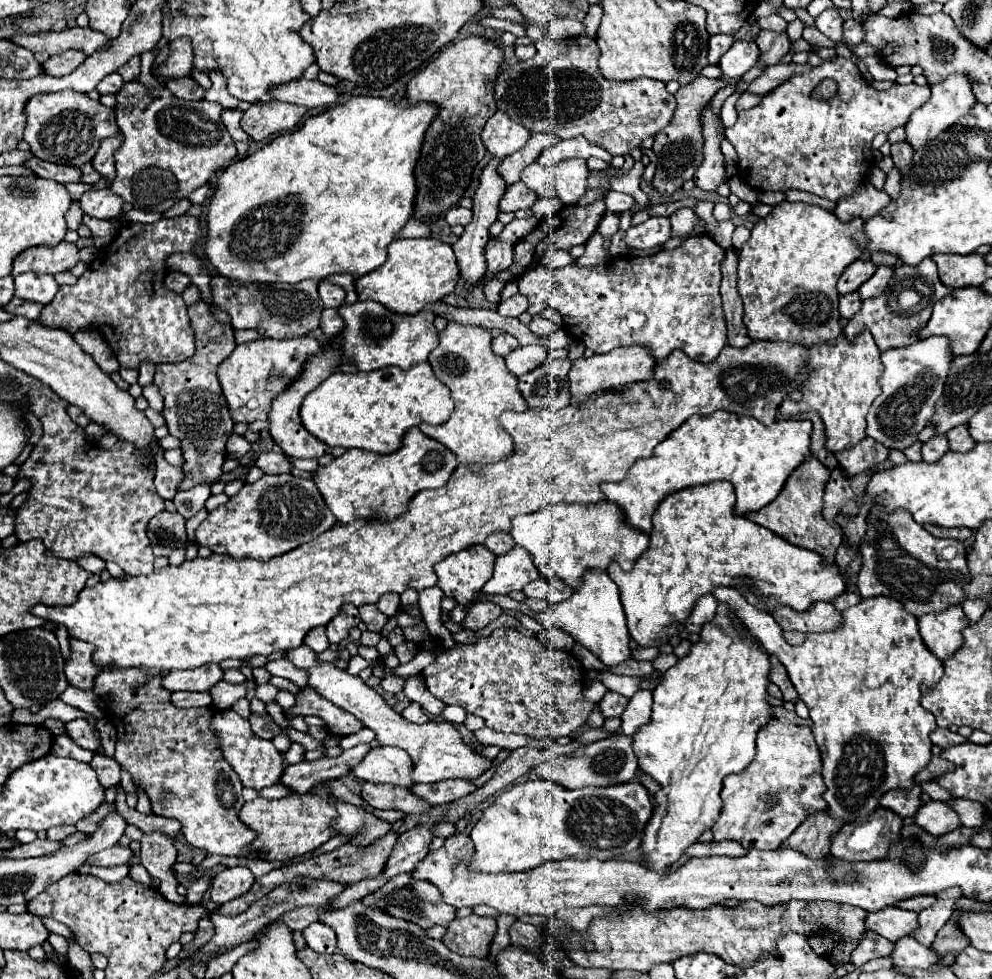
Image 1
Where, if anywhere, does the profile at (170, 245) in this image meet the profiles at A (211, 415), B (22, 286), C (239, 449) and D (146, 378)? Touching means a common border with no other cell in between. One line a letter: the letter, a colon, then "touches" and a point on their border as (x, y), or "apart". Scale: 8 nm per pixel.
A: touches (194, 338)
B: touches (54, 297)
C: apart
D: touches (148, 362)

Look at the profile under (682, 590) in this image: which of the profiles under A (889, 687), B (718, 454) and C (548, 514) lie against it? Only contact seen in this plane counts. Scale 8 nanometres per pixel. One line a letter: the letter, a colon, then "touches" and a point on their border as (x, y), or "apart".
A: touches (723, 585)
B: touches (694, 486)
C: touches (634, 561)

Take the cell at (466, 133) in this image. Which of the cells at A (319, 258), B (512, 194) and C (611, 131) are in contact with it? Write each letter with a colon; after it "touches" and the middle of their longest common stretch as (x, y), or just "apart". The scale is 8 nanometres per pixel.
A: touches (422, 145)
B: apart
C: touches (494, 89)

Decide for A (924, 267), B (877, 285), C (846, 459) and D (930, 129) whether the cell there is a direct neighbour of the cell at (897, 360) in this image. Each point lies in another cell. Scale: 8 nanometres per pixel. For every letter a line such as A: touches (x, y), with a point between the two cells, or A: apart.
A: touches (899, 347)
B: apart
C: touches (879, 442)
D: apart

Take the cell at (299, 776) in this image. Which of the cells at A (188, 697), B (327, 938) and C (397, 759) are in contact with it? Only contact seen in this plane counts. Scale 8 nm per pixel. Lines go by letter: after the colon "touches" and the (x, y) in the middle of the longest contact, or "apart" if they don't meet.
A: apart
B: apart
C: touches (360, 761)

